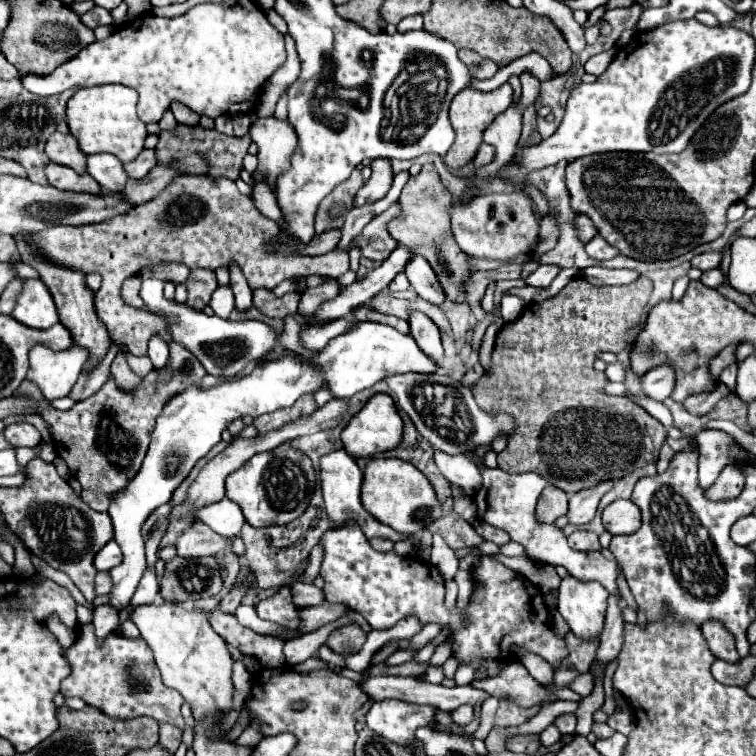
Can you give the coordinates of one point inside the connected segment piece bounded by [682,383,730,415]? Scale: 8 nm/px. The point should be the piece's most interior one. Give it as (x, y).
(700, 404)

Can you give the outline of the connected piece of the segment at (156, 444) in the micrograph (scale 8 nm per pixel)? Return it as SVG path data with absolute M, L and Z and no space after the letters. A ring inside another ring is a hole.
M360 321L356 325L352 325L350 331L334 337L328 341L328 345L324 347L324 351L316 351L312 353L312 357L304 357L304 355L282 355L278 359L266 361L264 365L254 367L254 371L250 375L244 375L240 379L234 381L224 381L220 385L214 385L210 389L202 389L202 387L186 387L182 393L174 395L162 409L160 417L156 419L156 427L152 431L152 441L150 441L150 449L146 453L146 459L142 463L142 469L138 471L138 475L128 483L128 487L120 493L116 493L112 497L110 503L110 517L114 519L114 541L120 545L122 553L124 553L124 563L120 567L114 567L110 571L112 575L112 591L110 591L110 601L108 605L114 607L118 613L126 607L130 607L130 599L138 587L140 575L144 573L144 539L140 535L140 527L144 523L144 519L160 505L168 503L176 491L176 487L188 477L188 473L192 471L192 467L196 465L198 459L202 459L204 455L208 455L208 451L220 441L220 435L224 429L228 429L228 425L236 419L242 419L246 415L250 415L252 419L264 415L264 413L272 413L276 409L282 407L292 407L302 395L312 395L320 389L328 389L332 393L332 397L336 399L350 399L352 395L356 395L358 391L364 391L368 387L372 387L378 381L384 381L386 377L392 375L400 375L400 373L434 373L436 371L436 363L432 363L422 351L418 351L416 341L412 339L412 335L402 335L398 333L394 327L382 325L382 323L370 323L370 321ZM170 455L180 455L176 463L170 463Z

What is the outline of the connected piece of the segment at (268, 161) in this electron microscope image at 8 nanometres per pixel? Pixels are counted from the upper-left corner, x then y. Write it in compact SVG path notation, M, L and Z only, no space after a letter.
M268 117L268 119L256 119L252 123L250 139L258 145L258 171L256 171L256 175L266 173L268 175L268 183L274 189L276 175L280 175L280 171L284 171L288 167L292 151L296 149L296 143L298 143L296 133L292 131L292 125L288 121L278 121L274 117Z

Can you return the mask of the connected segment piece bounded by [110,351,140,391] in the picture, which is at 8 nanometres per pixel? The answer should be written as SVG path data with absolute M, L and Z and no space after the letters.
M122 351L114 359L114 363L110 367L110 375L112 375L116 387L122 391L134 391L140 385L140 377L130 371L130 367L126 363L126 355Z

